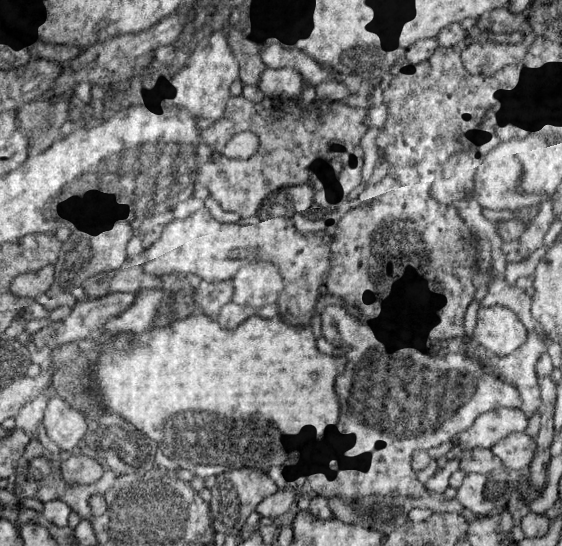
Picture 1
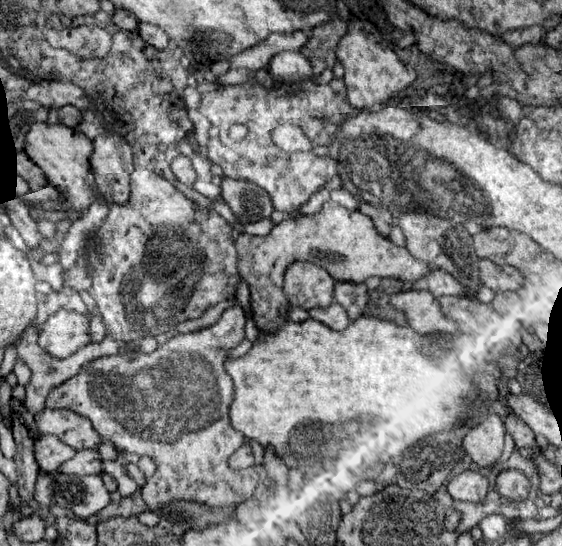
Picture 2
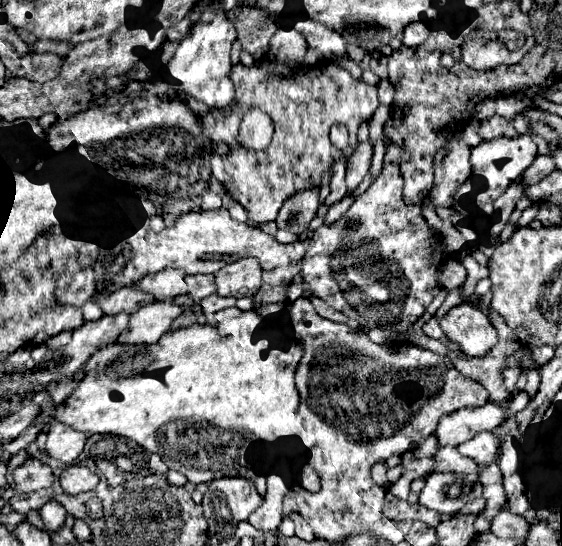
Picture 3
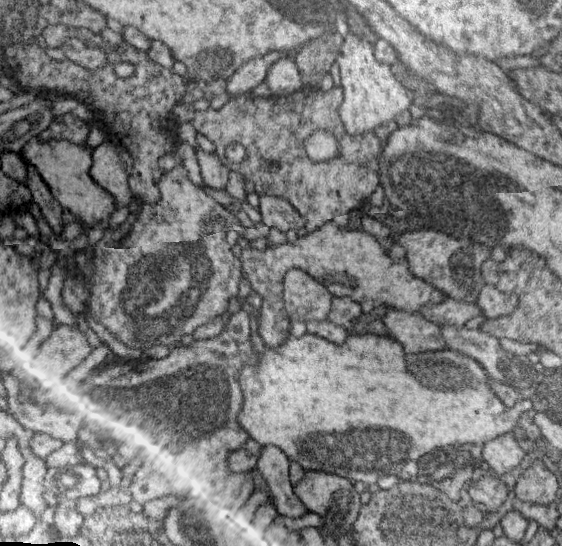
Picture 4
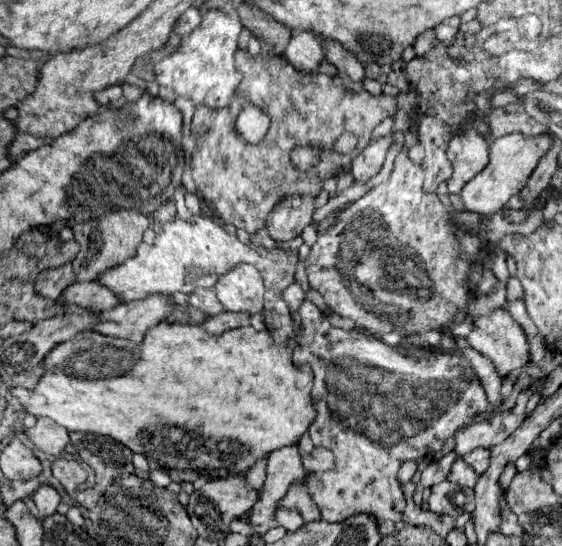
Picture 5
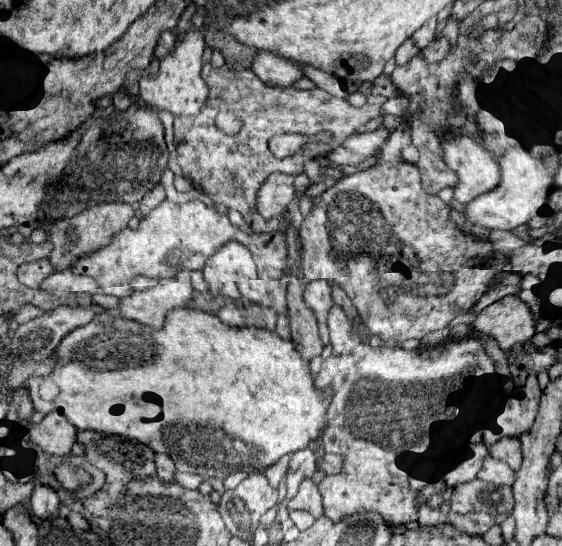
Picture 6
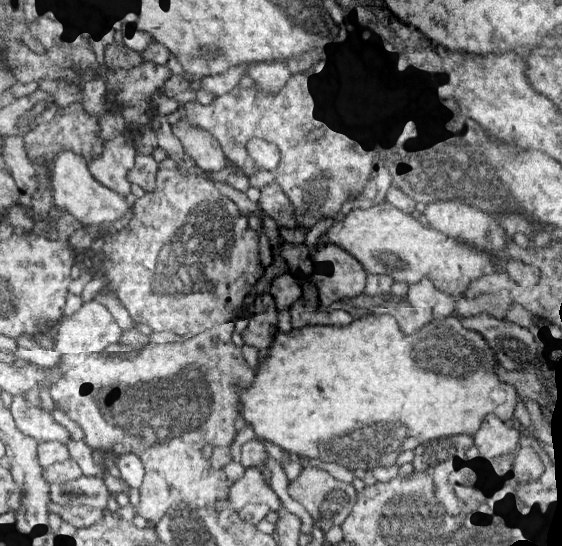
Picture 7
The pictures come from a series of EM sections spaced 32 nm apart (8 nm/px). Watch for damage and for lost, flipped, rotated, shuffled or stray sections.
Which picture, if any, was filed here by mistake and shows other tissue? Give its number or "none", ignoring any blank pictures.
none

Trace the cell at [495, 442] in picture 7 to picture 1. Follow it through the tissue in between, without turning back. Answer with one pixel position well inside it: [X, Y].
[66, 427]

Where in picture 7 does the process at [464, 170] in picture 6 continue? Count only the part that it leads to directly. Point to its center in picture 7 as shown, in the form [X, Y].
[118, 158]

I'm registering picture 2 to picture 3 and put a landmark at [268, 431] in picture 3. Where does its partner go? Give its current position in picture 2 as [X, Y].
[285, 421]

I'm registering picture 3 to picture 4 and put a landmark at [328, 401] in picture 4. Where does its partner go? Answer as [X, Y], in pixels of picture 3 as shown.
[229, 394]

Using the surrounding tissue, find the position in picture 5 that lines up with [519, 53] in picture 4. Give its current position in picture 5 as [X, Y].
[29, 45]

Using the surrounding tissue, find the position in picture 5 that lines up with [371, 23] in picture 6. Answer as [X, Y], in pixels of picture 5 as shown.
[389, 6]

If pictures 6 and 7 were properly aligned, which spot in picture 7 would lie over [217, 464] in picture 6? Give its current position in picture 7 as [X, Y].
[356, 457]

